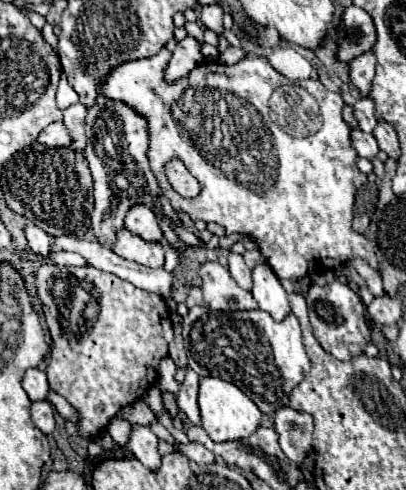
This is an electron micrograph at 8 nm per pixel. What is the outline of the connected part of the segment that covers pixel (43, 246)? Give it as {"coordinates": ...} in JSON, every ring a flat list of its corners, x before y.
{"coordinates":[[28,223,26,229,24,229,24,233,26,233,28,245,30,245,30,249,34,253,40,253,40,255,48,255,50,253,50,237,40,227]]}

